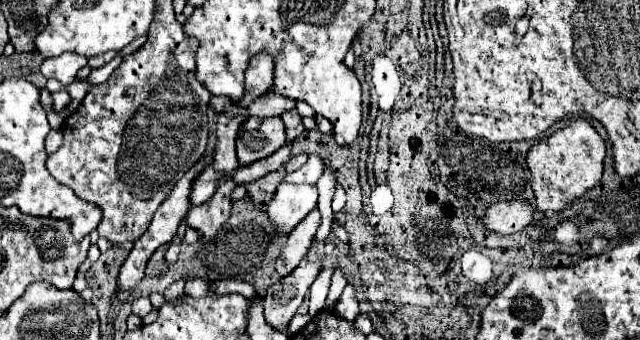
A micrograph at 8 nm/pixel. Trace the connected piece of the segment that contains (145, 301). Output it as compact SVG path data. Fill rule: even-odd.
M139 297L139 299L133 301L133 313L135 313L135 315L145 317L145 315L149 315L149 311L151 311L151 301L149 301L149 297Z

